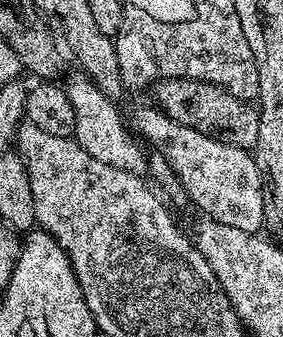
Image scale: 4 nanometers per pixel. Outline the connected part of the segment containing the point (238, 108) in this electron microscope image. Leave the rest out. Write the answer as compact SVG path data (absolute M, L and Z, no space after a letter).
M162 79L155 90L156 106L165 111L169 119L174 119L179 125L187 125L187 129L195 129L195 133L203 133L223 145L244 151L249 151L255 141L259 141L260 110L252 102L233 96L217 84L191 79Z

